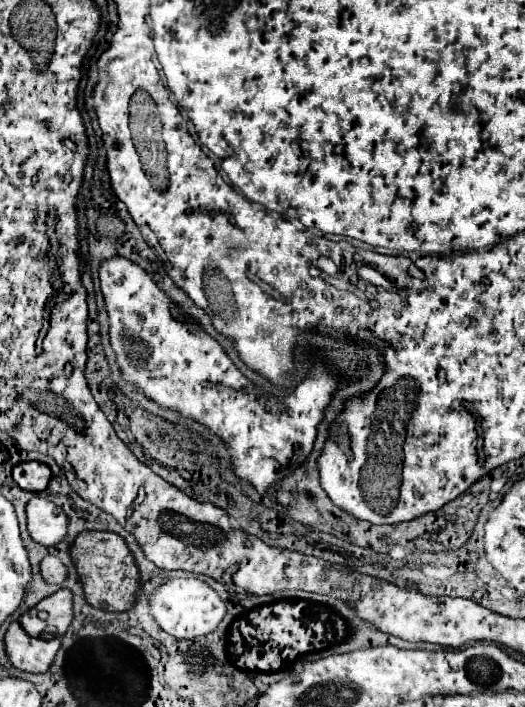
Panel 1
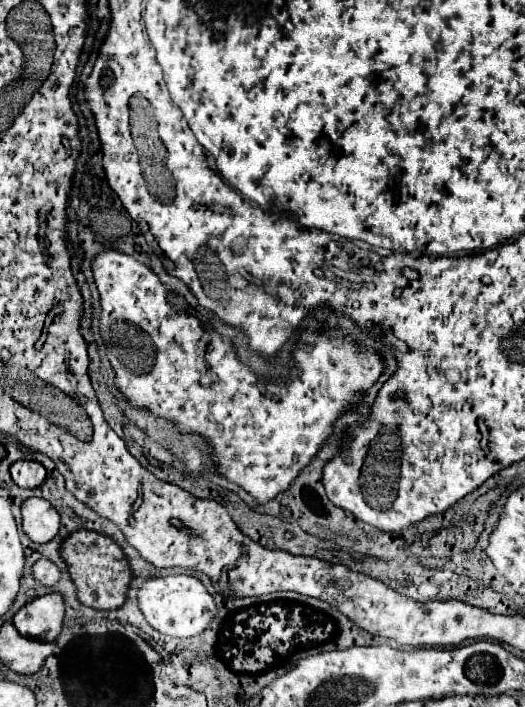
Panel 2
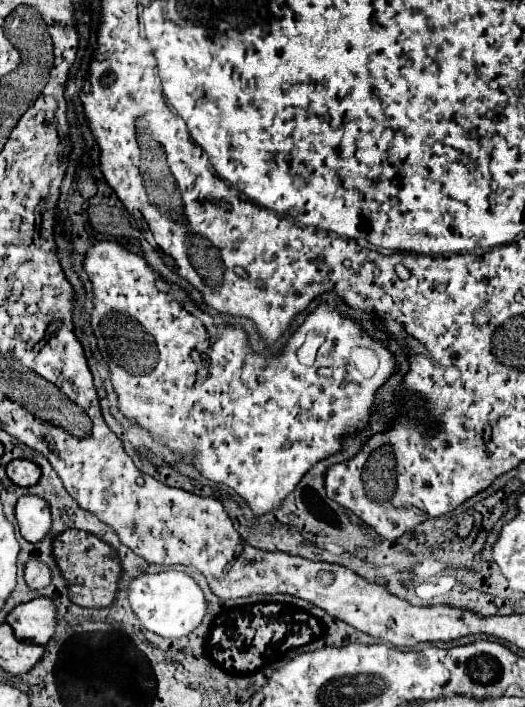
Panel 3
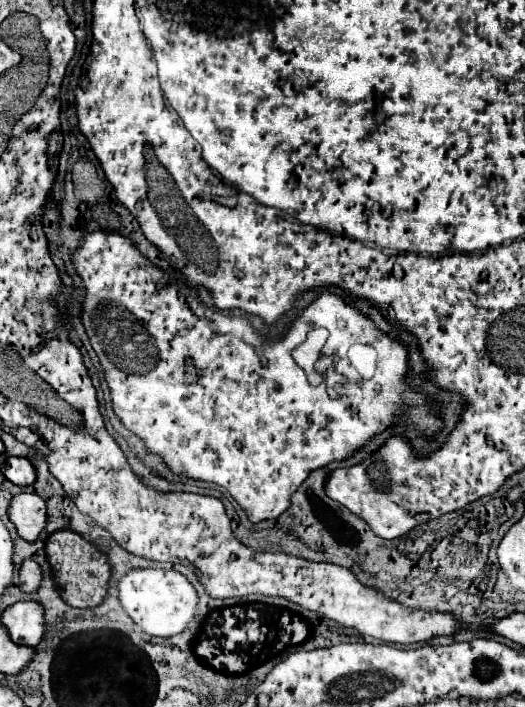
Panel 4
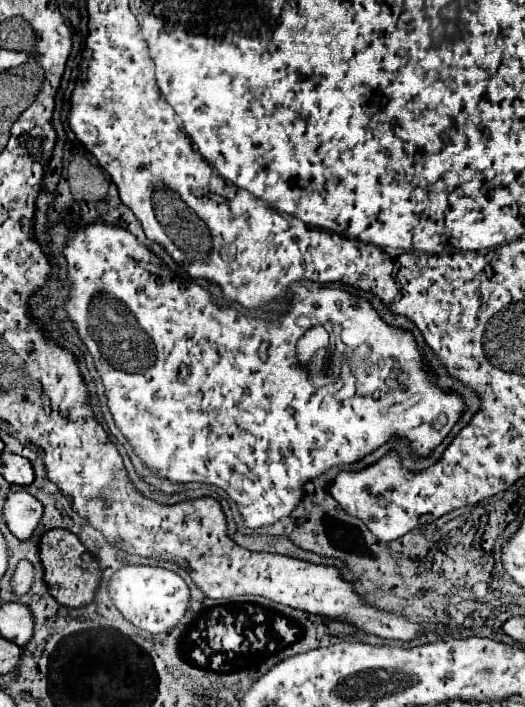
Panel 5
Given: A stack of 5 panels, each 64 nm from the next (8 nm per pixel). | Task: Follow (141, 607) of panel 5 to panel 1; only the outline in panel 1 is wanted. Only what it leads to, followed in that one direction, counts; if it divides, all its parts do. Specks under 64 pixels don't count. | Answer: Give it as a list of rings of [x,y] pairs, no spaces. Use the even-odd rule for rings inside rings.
[[[178,578],[168,580],[156,592],[150,594],[150,612],[158,626],[176,638],[196,638],[210,634],[224,620],[228,608],[220,594],[198,578]]]

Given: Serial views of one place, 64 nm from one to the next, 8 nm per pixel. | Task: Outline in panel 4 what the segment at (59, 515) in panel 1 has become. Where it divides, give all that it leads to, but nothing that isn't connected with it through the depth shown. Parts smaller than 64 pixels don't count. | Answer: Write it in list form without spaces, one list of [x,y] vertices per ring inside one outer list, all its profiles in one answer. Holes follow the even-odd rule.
[[[18,494],[10,504],[10,520],[16,524],[18,534],[34,542],[46,528],[46,502],[38,494]]]

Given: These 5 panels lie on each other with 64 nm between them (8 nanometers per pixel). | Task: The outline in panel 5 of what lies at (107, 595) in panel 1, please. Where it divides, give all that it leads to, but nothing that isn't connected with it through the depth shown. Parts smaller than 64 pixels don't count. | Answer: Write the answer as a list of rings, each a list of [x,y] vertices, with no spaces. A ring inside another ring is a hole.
[[[50,530],[42,536],[40,542],[40,560],[44,564],[44,576],[48,582],[48,588],[52,590],[52,596],[68,606],[68,608],[82,608],[92,604],[92,600],[98,594],[100,580],[102,580],[102,568],[94,554],[86,550],[86,546],[74,536],[70,530]]]

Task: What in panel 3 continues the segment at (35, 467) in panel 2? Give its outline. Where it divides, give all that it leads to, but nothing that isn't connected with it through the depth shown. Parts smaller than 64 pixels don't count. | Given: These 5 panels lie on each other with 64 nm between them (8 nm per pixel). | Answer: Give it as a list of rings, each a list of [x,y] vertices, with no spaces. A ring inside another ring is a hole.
[[[12,460],[10,466],[6,466],[6,472],[18,486],[36,486],[42,476],[42,468],[30,460]]]

